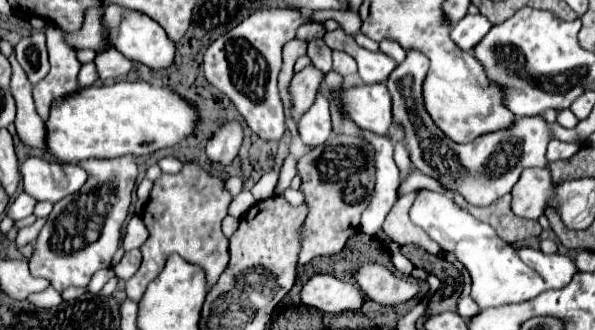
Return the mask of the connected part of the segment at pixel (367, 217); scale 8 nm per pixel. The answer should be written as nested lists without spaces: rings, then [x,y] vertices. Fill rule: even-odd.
[[[355,127],[355,135],[367,139],[371,147],[375,147],[375,191],[361,215],[361,231],[367,235],[377,235],[389,209],[397,201],[399,169],[393,161],[393,143],[387,137],[363,131],[359,127]]]

